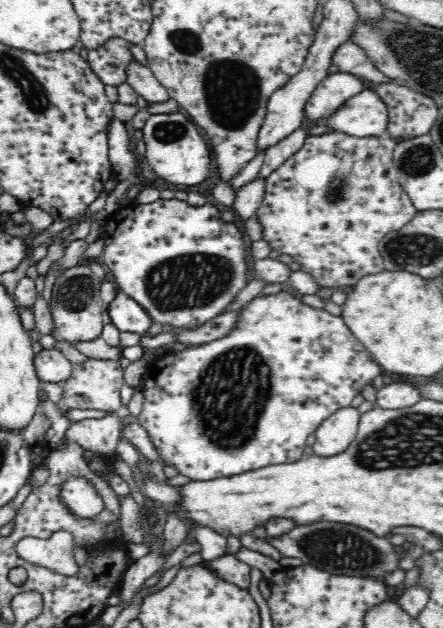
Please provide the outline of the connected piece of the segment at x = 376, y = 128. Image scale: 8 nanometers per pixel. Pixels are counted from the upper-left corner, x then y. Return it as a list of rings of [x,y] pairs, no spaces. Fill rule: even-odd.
[[[367,87],[362,93],[350,97],[350,101],[324,123],[355,137],[381,137],[387,135],[390,112],[380,94]]]

